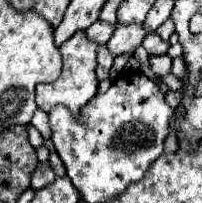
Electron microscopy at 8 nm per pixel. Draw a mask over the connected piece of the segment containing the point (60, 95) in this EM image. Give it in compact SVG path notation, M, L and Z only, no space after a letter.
M77 32L73 38L69 38L65 44L59 46L59 52L63 56L63 74L51 84L37 86L37 106L45 112L51 112L55 106L61 104L61 106L67 106L75 118L79 118L83 106L89 104L89 100L97 94L97 88L99 88L99 80L95 76L97 44L91 42L85 36L85 32Z

